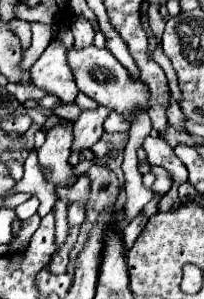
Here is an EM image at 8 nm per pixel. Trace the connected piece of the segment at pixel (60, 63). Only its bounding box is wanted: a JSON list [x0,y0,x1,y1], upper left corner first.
[30,40,78,104]

